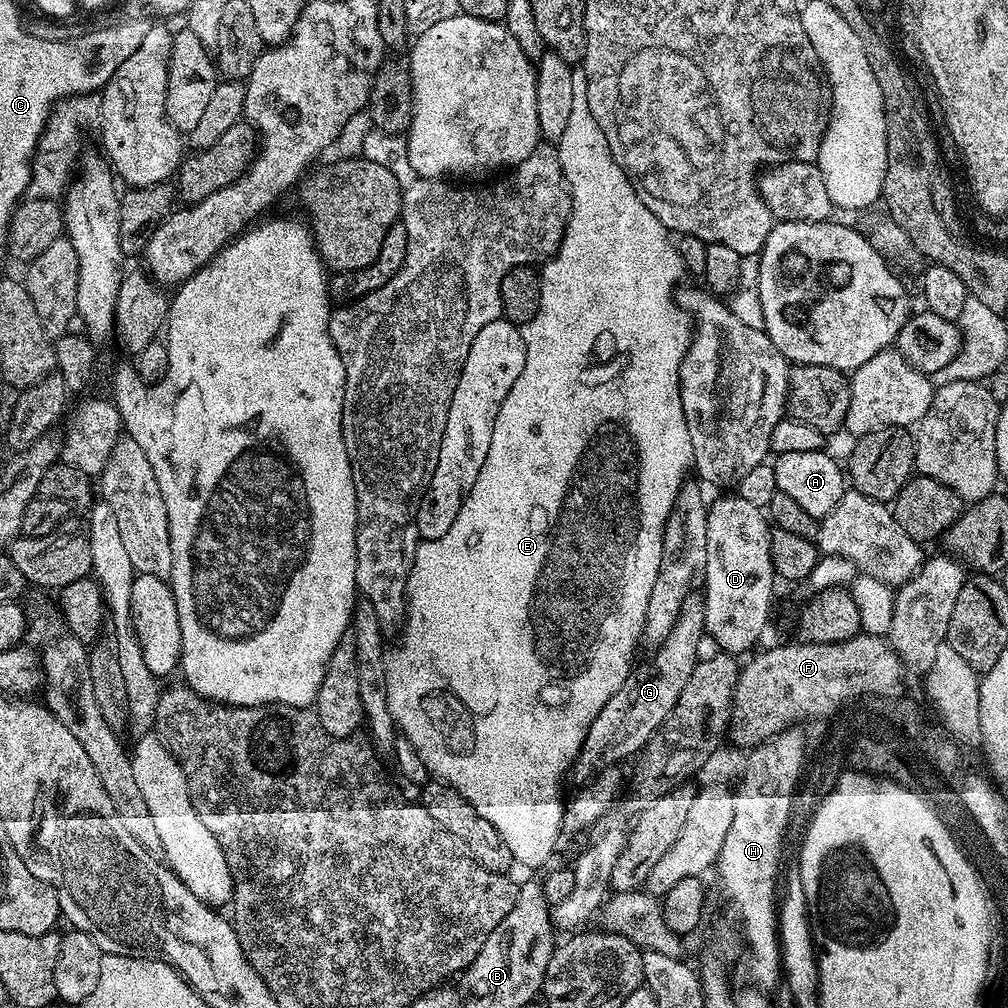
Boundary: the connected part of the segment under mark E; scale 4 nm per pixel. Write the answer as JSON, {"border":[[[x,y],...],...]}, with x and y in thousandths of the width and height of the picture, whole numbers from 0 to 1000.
{"border":[[[578,173],[579,175],[566,176],[565,186],[567,188],[567,216],[565,225],[560,229],[560,235],[556,241],[556,246],[552,253],[539,259],[535,267],[536,272],[536,303],[534,312],[525,321],[519,322],[520,342],[522,343],[522,359],[518,363],[518,371],[514,371],[514,379],[506,383],[506,391],[502,391],[502,396],[498,398],[498,403],[494,407],[494,415],[490,415],[490,431],[486,431],[486,446],[482,446],[482,458],[478,458],[478,466],[474,466],[474,474],[462,490],[458,502],[454,506],[454,514],[450,514],[450,522],[438,530],[438,534],[430,536],[417,536],[413,542],[411,558],[407,565],[405,574],[405,597],[403,606],[399,612],[401,624],[397,627],[397,636],[393,639],[393,644],[386,646],[381,653],[381,664],[383,665],[383,696],[387,700],[390,719],[395,723],[396,729],[415,744],[415,752],[423,756],[426,767],[438,778],[444,778],[494,827],[498,827],[498,835],[506,839],[506,847],[513,858],[521,857],[524,861],[532,861],[535,857],[540,857],[548,849],[548,844],[552,841],[552,832],[558,829],[560,819],[560,803],[562,801],[561,791],[556,791],[556,777],[560,774],[560,769],[564,769],[565,763],[571,757],[571,750],[577,744],[581,728],[593,712],[597,700],[609,692],[613,681],[621,677],[621,673],[627,668],[629,654],[627,650],[631,647],[631,638],[636,638],[639,629],[639,618],[641,617],[641,601],[645,597],[645,585],[649,585],[649,573],[653,573],[653,562],[657,562],[657,530],[661,514],[669,502],[669,498],[675,489],[681,471],[688,463],[687,439],[685,438],[685,427],[681,423],[681,411],[677,407],[677,395],[675,394],[675,360],[677,355],[683,350],[683,338],[685,336],[685,314],[670,297],[665,296],[665,291],[669,284],[676,281],[675,273],[680,273],[681,267],[675,250],[671,247],[670,241],[665,240],[664,230],[651,230],[651,222],[643,222],[643,214],[637,220],[627,220],[625,212],[621,212],[615,202],[613,202],[613,181],[607,181],[607,173],[597,173],[597,177],[590,173]]]}

